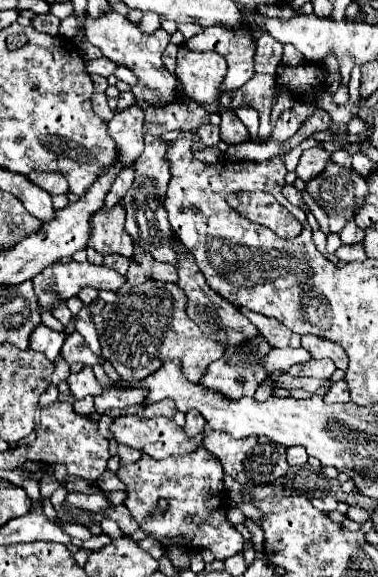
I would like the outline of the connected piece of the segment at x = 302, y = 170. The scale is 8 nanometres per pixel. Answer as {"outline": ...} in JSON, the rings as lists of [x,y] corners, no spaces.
{"outline":[[[319,146],[305,150],[295,168],[297,178],[301,178],[303,182],[309,182],[309,178],[315,178],[325,168],[325,162],[329,162],[329,158],[331,158],[331,154]]]}

